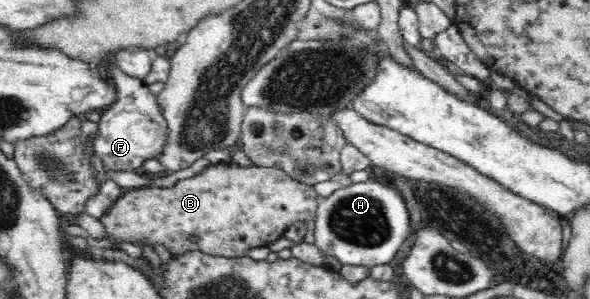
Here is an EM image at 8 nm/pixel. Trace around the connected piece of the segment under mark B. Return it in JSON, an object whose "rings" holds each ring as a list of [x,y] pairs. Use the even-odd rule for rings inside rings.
{"rings":[[[217,163],[216,165],[209,165],[203,171],[193,176],[193,178],[187,178],[187,180],[179,180],[173,186],[173,188],[155,188],[155,187],[143,187],[141,189],[133,189],[123,191],[123,194],[112,203],[112,205],[107,209],[106,213],[100,218],[102,225],[106,228],[106,231],[113,236],[118,242],[132,242],[137,245],[141,244],[163,244],[167,250],[171,253],[171,256],[178,255],[179,253],[184,253],[188,250],[198,250],[205,254],[211,256],[220,256],[227,258],[237,258],[247,256],[247,252],[251,248],[257,248],[257,246],[267,246],[272,244],[275,240],[284,236],[284,232],[288,229],[289,225],[293,222],[305,221],[314,219],[316,217],[316,210],[320,201],[320,197],[313,186],[303,184],[289,177],[288,174],[281,170],[279,167],[262,167],[261,165],[253,164],[252,167],[242,167],[236,163]],[[191,234],[197,236],[197,242],[193,242],[191,239]]]}

